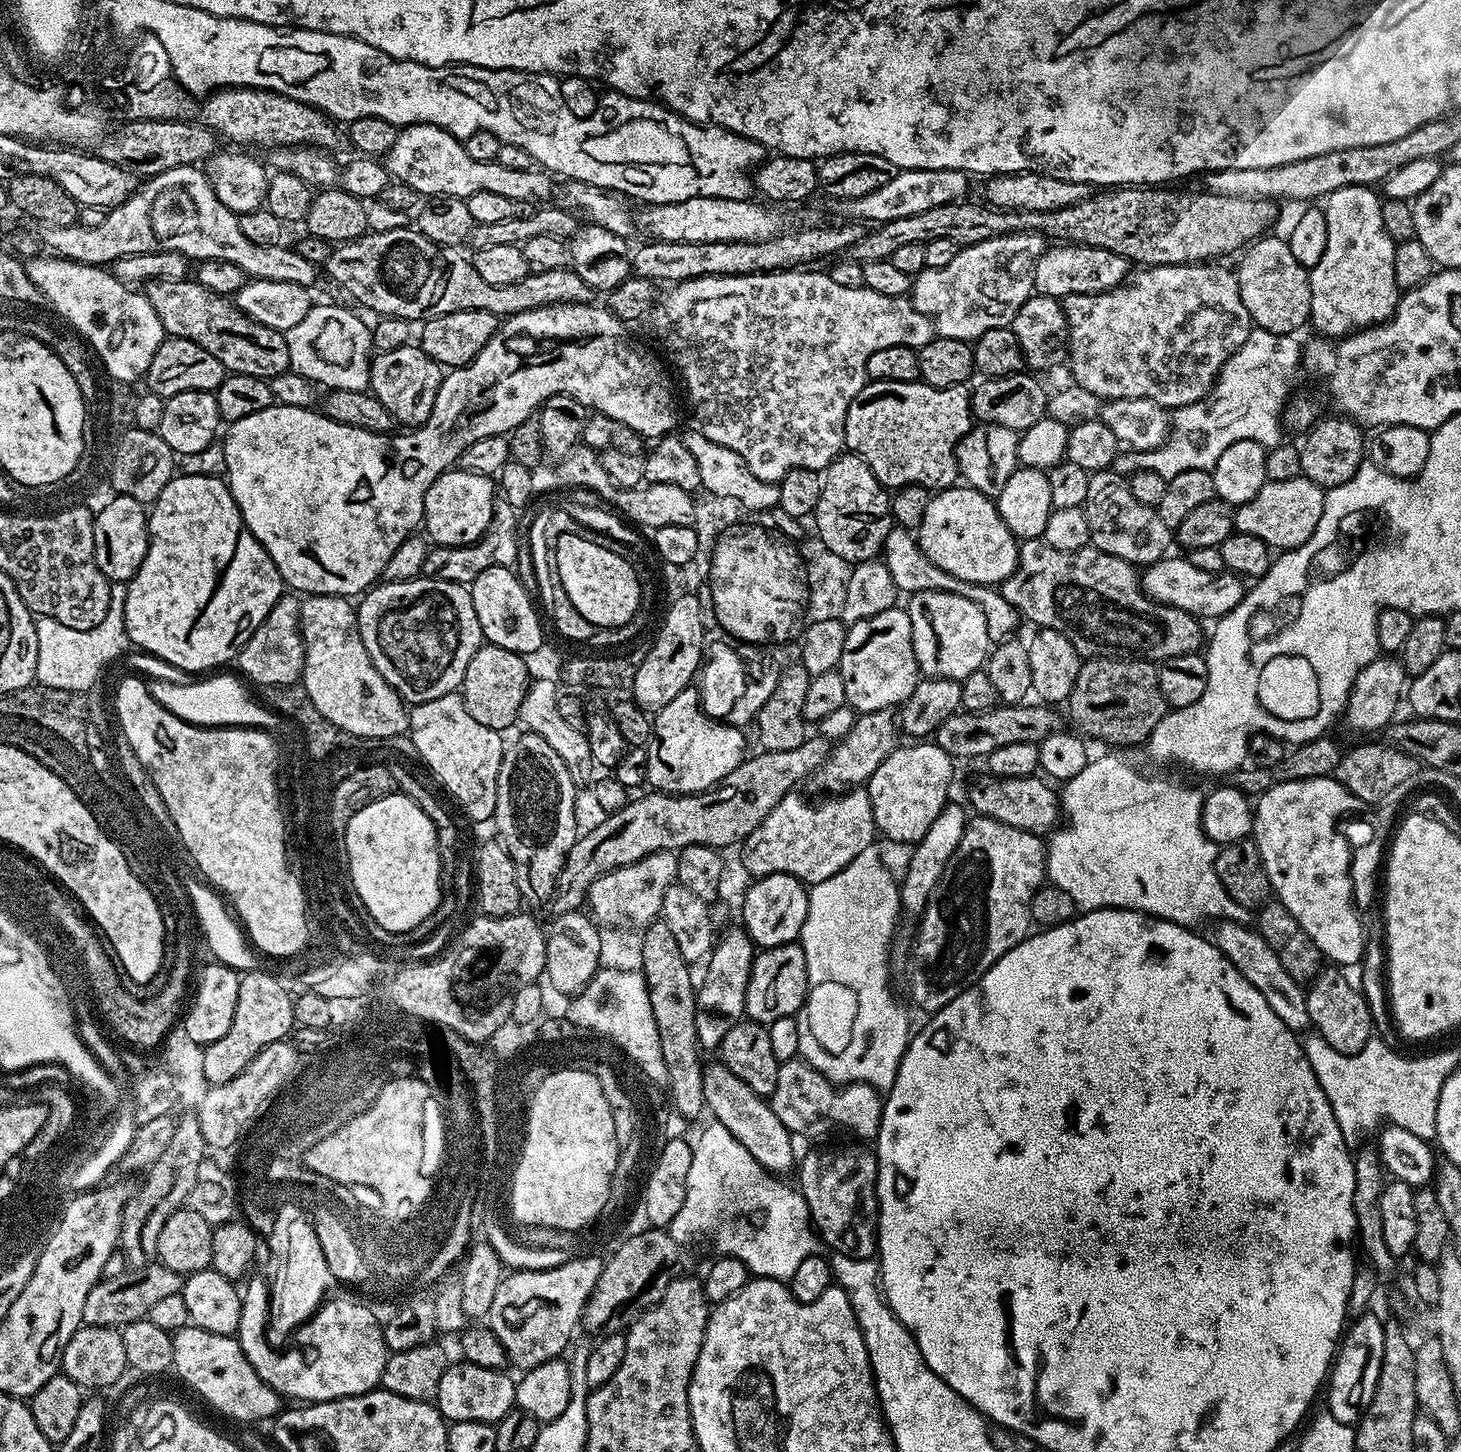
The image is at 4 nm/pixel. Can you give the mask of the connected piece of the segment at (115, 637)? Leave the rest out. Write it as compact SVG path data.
M113 583L106 618L102 618L102 622L98 622L98 626L90 630L74 630L70 626L62 626L62 622L54 618L36 616L38 666L35 683L58 690L89 691L93 687L91 684L103 674L104 667L130 648L124 621L124 603L127 593L127 587L123 583Z

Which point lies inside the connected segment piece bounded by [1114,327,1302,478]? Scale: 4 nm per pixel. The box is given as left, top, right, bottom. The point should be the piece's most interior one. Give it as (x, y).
(1248, 400)

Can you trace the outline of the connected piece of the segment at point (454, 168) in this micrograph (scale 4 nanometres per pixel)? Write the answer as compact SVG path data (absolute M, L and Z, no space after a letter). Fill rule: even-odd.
M433 124L401 127L394 138L394 146L390 146L382 163L395 183L410 186L424 198L453 196L467 200L470 194L478 194L478 190L491 190L511 200L539 205L551 201L554 196L553 177L547 171L510 170L496 159L478 162L478 158L470 158L470 154L466 154L463 140Z

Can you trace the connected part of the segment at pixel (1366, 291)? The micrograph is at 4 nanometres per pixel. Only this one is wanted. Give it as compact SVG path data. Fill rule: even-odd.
M1342 186L1326 197L1323 205L1326 214L1326 250L1322 258L1310 269L1310 324L1316 327L1321 337L1339 338L1372 328L1392 317L1402 292L1394 282L1394 250L1396 243L1382 226L1382 200L1372 186Z

